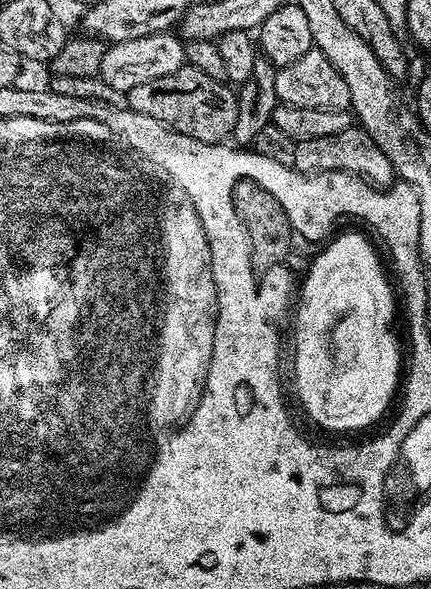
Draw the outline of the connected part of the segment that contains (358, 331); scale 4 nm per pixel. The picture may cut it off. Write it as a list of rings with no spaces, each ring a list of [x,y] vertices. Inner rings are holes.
[[[362,232],[346,234],[339,237],[337,241],[328,243],[323,248],[323,252],[318,255],[316,264],[312,266],[311,276],[304,281],[300,287],[302,310],[299,312],[298,320],[295,321],[295,337],[291,340],[293,347],[293,379],[295,381],[295,391],[306,415],[319,427],[327,431],[337,433],[349,433],[359,431],[377,422],[386,411],[391,397],[397,389],[399,373],[401,371],[401,349],[396,333],[391,329],[395,321],[395,294],[394,286],[391,285],[385,275],[385,271],[379,261],[379,257],[374,247]]]

